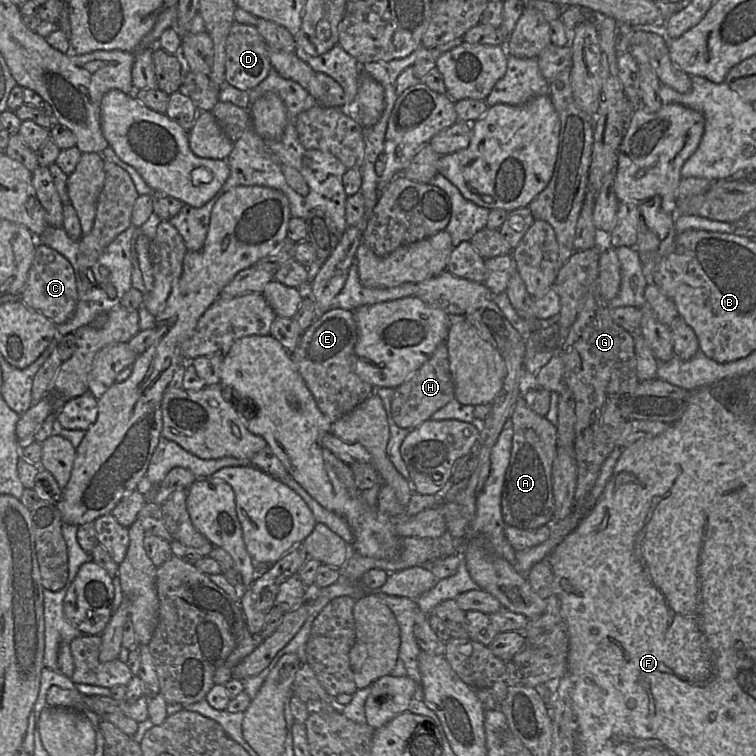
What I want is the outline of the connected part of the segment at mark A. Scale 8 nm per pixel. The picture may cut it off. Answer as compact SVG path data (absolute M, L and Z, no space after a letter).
M522 393L510 418L513 423L513 438L502 488L502 516L508 526L537 529L549 523L554 513L552 465L557 452L557 430L545 416L539 416L529 408Z

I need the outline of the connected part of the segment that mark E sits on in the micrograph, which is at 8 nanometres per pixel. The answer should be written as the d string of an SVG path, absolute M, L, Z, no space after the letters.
M331 308L318 314L303 333L296 349L290 353L318 408L332 423L354 410L376 388L362 380L354 370L357 339L354 313L342 308Z

